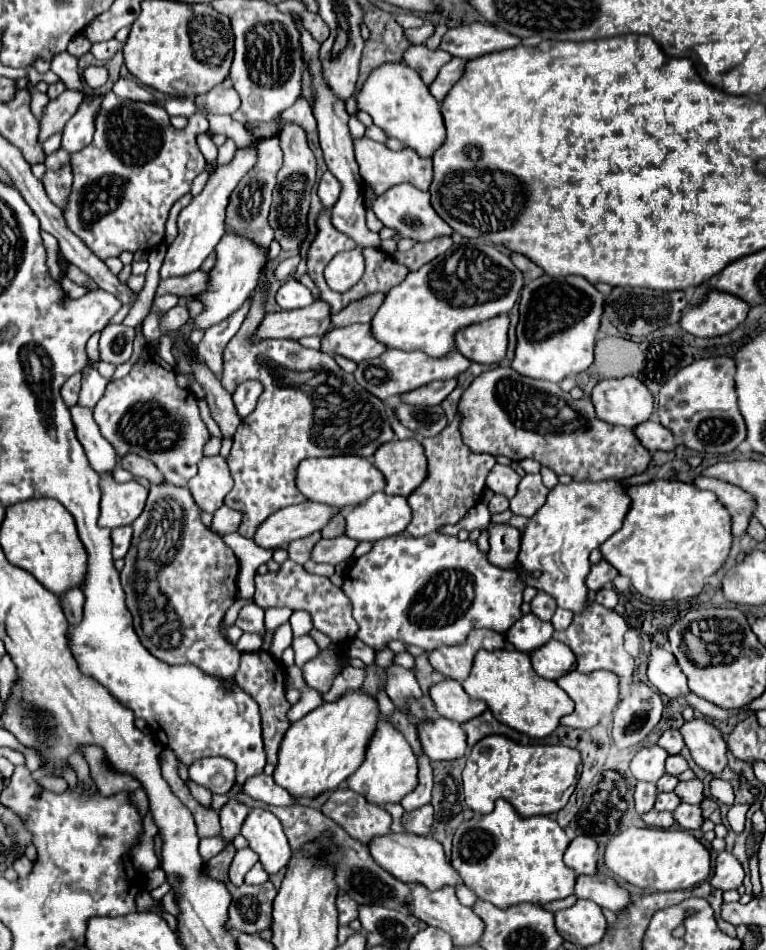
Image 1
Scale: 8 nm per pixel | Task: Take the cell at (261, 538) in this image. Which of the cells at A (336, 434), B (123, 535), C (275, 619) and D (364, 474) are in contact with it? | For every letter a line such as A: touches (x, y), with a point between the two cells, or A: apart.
A: touches (275, 511)
B: apart
C: apart
D: touches (324, 503)

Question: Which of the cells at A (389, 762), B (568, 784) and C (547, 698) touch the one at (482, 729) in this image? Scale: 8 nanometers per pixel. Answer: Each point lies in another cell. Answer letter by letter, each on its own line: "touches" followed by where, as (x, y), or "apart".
A: apart
B: touches (491, 735)
C: touches (503, 723)

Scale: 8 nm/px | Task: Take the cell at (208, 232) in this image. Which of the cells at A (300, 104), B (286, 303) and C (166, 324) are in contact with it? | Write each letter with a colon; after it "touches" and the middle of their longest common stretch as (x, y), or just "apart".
A: touches (280, 123)
B: apart
C: apart

